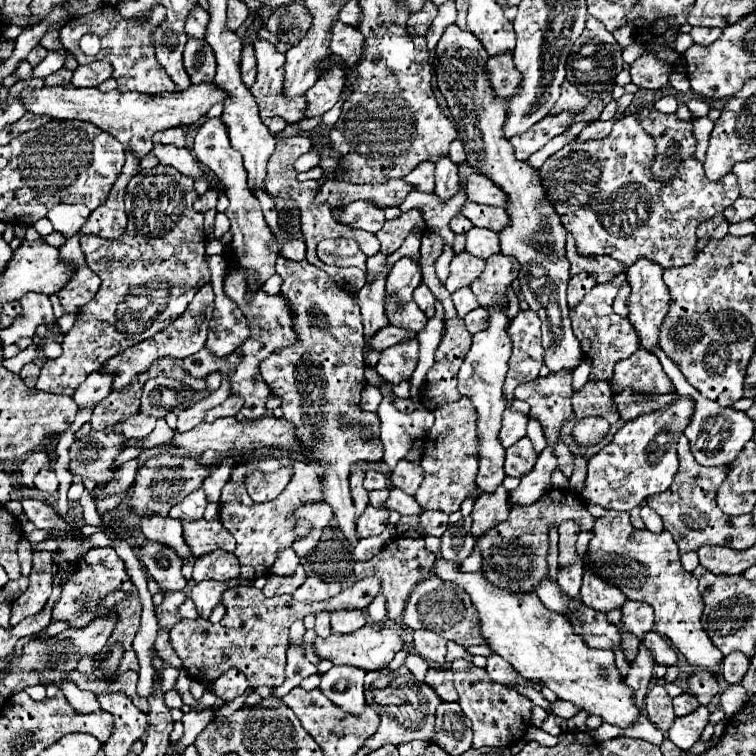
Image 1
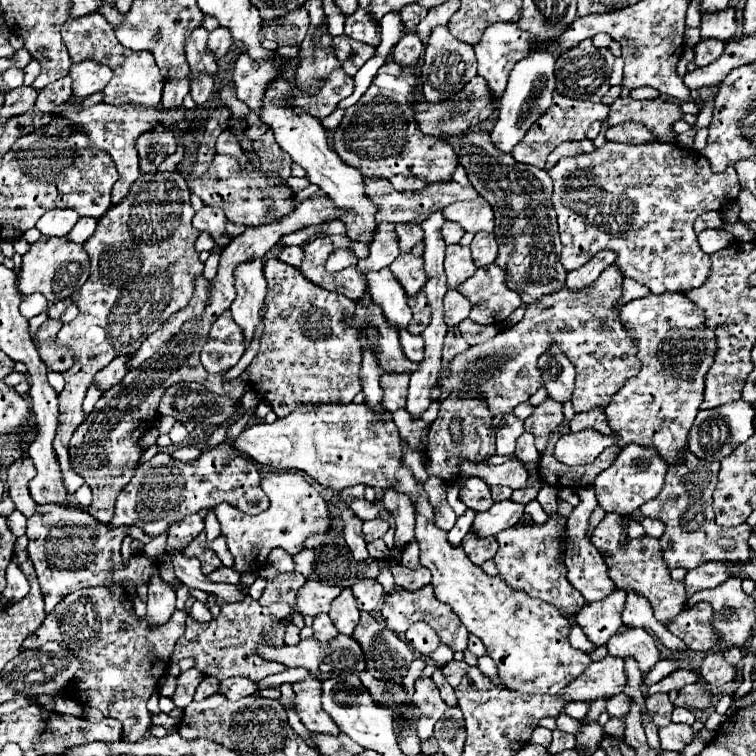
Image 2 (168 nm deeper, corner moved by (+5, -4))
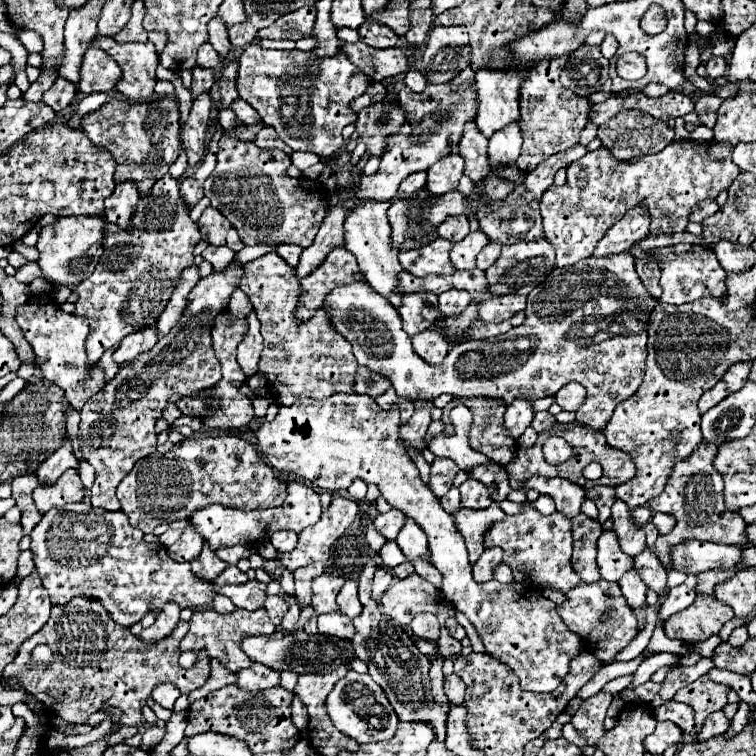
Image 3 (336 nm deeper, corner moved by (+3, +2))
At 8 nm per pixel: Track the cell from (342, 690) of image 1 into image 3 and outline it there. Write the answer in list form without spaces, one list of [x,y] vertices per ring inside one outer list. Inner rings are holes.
[[[349,670],[347,676],[343,676],[327,696],[327,714],[337,730],[355,738],[359,744],[391,740],[399,722],[393,706],[387,702],[387,696],[383,690],[379,690],[379,684],[375,684],[369,674],[357,674],[353,670]],[[375,724],[379,724],[379,728]]]

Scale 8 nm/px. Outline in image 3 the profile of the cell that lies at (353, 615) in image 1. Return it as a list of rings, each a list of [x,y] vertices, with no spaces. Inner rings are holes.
[[[347,580],[341,588],[341,592],[337,594],[337,604],[339,610],[349,616],[351,620],[355,620],[361,614],[361,602],[357,598],[357,582],[355,580]]]

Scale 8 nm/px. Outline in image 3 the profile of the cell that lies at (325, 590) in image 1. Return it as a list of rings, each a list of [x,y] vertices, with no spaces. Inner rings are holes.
[[[321,574],[313,580],[313,598],[311,598],[311,606],[315,608],[317,614],[323,612],[335,612],[339,610],[335,596],[341,590],[345,578],[341,576],[333,576],[333,574]]]

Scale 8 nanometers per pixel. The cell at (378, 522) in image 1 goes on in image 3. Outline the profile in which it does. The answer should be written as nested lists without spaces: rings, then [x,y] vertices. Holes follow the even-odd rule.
[[[393,508],[393,510],[385,512],[385,514],[379,514],[379,516],[373,520],[373,526],[375,526],[375,530],[381,532],[387,540],[395,540],[397,534],[399,534],[399,530],[401,530],[401,526],[403,526],[403,520],[405,520],[403,512]]]

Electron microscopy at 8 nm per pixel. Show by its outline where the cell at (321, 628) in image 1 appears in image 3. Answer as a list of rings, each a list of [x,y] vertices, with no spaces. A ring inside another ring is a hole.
[[[341,612],[321,614],[317,618],[317,626],[319,626],[321,634],[329,634],[329,636],[337,636],[337,638],[351,640],[351,634],[353,634],[353,622]]]

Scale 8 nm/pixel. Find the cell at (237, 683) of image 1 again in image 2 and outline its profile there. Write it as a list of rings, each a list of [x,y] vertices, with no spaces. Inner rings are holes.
[[[225,678],[221,680],[221,694],[225,694],[229,700],[241,700],[245,696],[251,696],[251,694],[257,694],[259,690],[259,684],[249,680],[249,678]]]

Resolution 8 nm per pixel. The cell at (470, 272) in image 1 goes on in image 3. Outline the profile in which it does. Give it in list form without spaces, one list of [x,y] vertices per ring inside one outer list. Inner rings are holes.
[[[479,230],[479,232],[469,232],[461,242],[453,244],[451,250],[451,262],[457,270],[473,270],[475,268],[475,258],[481,252],[481,248],[489,242],[489,238]]]

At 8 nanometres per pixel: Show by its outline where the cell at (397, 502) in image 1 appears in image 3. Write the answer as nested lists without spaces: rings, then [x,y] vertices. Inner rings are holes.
[[[335,496],[329,504],[329,508],[321,514],[319,522],[315,526],[307,526],[301,534],[299,534],[299,540],[297,540],[297,546],[293,552],[289,554],[279,554],[279,562],[273,562],[273,560],[267,560],[265,564],[265,570],[273,576],[273,578],[279,578],[281,576],[281,568],[287,568],[287,570],[297,570],[301,566],[307,566],[307,562],[315,562],[315,560],[327,560],[329,558],[329,546],[349,528],[349,524],[355,520],[355,516],[359,514],[359,504],[355,500],[349,500],[349,498],[343,498],[343,496]]]

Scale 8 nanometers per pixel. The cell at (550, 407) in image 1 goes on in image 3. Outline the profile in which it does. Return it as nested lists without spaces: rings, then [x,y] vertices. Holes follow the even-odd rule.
[[[547,410],[547,412],[537,412],[535,414],[535,418],[533,418],[533,422],[531,422],[531,426],[535,428],[535,432],[543,432],[543,430],[549,430],[549,428],[553,428],[553,424],[555,424],[557,420],[555,420],[555,416]]]

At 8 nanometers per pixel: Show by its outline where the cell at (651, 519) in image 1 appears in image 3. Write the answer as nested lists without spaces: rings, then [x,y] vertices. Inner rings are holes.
[[[663,512],[653,514],[651,522],[655,524],[655,528],[657,528],[657,532],[659,532],[659,534],[669,534],[669,532],[671,532],[671,528],[675,526],[675,518],[673,518],[673,516],[669,516],[669,514],[663,514]]]

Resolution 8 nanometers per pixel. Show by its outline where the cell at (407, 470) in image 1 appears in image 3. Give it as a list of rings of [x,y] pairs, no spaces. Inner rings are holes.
[[[405,516],[405,524],[395,542],[399,544],[407,560],[415,560],[417,556],[423,556],[425,560],[429,560],[427,558],[427,538],[423,530],[417,526],[417,522],[413,522],[413,518]]]

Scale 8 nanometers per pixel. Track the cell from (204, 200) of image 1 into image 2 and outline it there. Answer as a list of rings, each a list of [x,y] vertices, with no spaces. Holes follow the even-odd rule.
[[[203,206],[195,218],[193,218],[193,226],[199,230],[199,232],[207,232],[211,234],[211,238],[219,244],[219,246],[225,246],[229,244],[231,236],[227,234],[225,230],[225,224],[227,224],[227,218],[225,218],[225,212],[221,208],[213,208],[213,206]]]

